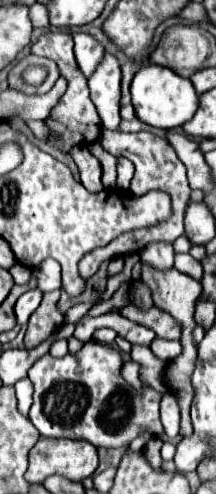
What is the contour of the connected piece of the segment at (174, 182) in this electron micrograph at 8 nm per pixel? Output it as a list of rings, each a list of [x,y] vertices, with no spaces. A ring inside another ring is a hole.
[[[103,129],[100,143],[108,153],[112,153],[116,157],[126,157],[134,163],[136,171],[134,171],[134,177],[132,177],[132,183],[130,183],[130,193],[134,197],[140,197],[140,195],[144,195],[152,189],[158,189],[158,191],[164,191],[164,193],[170,195],[170,199],[172,199],[172,217],[168,217],[168,221],[160,221],[160,225],[154,225],[152,229],[136,229],[134,233],[124,233],[122,237],[116,237],[116,241],[110,241],[106,247],[94,249],[86,257],[82,257],[78,269],[80,269],[80,277],[86,277],[86,279],[90,279],[98,271],[102,261],[110,261],[116,255],[142,251],[152,241],[174,243],[174,239],[184,233],[184,211],[186,211],[186,205],[190,201],[190,191],[192,191],[190,185],[188,185],[188,179],[186,179],[184,163],[176,157],[176,151],[168,145],[166,139],[162,139],[154,133],[122,133],[119,130]]]

